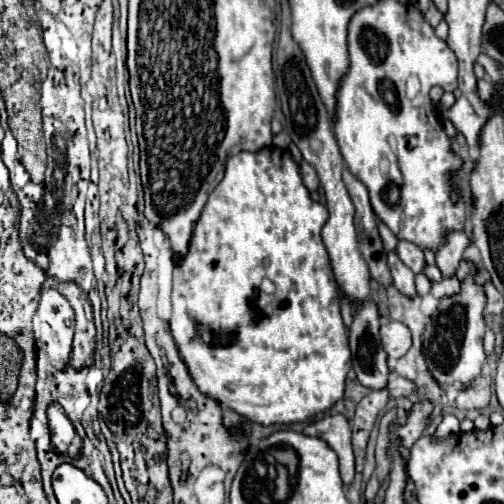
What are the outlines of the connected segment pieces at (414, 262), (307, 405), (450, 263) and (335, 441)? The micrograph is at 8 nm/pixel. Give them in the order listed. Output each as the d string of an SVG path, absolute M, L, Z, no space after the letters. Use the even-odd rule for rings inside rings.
M401 240L399 246L397 246L397 256L405 262L405 266L409 266L415 274L423 272L425 268L425 256L423 256L423 250L411 242L405 242Z
M277 146L263 148L259 152L239 152L227 160L225 176L211 192L207 206L193 230L193 238L189 244L189 252L181 266L173 270L173 318L171 318L171 334L177 340L177 348L185 364L189 366L189 374L197 388L219 404L235 410L251 422L269 426L269 424L295 424L313 420L317 414L323 414L331 406L335 406L343 398L345 378L351 370L351 352L347 344L347 332L343 326L343 318L339 312L339 294L337 284L333 280L333 272L329 266L327 250L321 242L321 228L327 222L327 208L319 202L313 202L309 190L301 182L299 165L289 154L289 150L281 150ZM263 278L269 278L275 286L271 294L261 290Z
M451 232L445 240L445 244L437 250L437 266L443 274L443 278L451 278L455 276L459 262L463 258L465 248L469 246L471 238L465 232Z
M341 414L325 416L317 422L311 422L303 430L305 436L319 436L327 442L327 446L337 454L339 458L339 472L345 486L353 482L355 474L355 460L353 460L353 448L351 448L351 426L349 420Z

